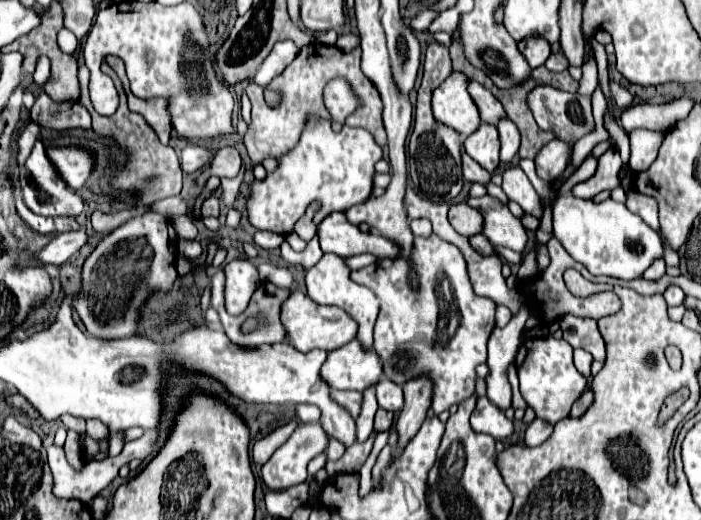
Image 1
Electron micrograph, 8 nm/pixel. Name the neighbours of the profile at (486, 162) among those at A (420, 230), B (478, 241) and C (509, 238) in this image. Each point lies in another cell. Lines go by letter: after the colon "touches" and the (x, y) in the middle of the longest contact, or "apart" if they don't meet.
A: apart
B: apart
C: apart

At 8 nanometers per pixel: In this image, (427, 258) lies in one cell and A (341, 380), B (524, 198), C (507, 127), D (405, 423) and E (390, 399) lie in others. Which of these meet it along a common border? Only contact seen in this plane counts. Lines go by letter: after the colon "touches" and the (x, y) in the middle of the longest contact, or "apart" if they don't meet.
A: touches (380, 361)
B: apart
C: apart
D: touches (429, 379)
E: touches (392, 381)

